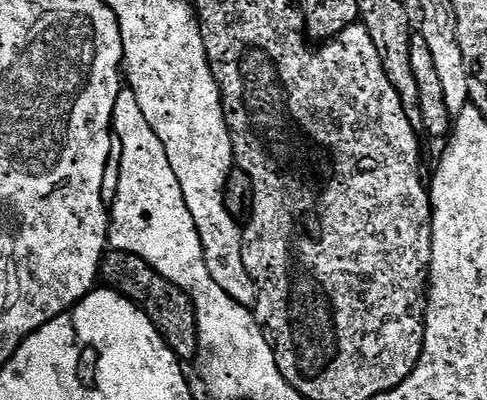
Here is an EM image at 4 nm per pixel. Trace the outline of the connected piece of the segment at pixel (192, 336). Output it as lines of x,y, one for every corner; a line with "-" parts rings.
105,251
104,258
100,262
99,279
107,287
123,294
130,302
134,302
154,322
154,326
162,334
162,338
172,347
174,354
182,362
192,362
196,359
198,350
198,322
196,311
190,302
190,298
178,286
174,286
158,270
154,270
138,254

